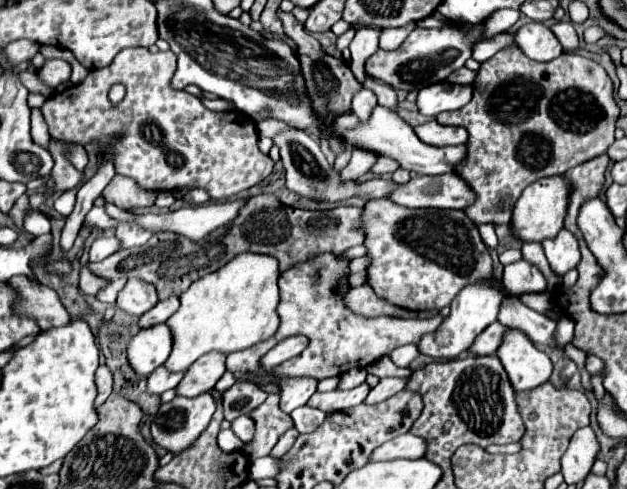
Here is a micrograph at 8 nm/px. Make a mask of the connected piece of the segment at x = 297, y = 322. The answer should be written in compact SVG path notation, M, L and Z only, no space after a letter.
M319 254L309 262L295 264L279 278L279 318L281 326L265 342L259 342L247 350L233 352L227 356L227 370L235 378L243 378L247 372L265 376L265 372L259 368L259 358L271 350L279 340L293 336L293 334L305 334L309 338L309 346L295 358L283 362L273 370L273 374L279 376L311 376L317 380L329 378L329 376L341 376L349 368L365 368L379 358L387 356L399 346L405 344L419 344L423 334L431 334L439 328L443 322L441 316L433 316L429 320L401 320L401 318L363 318L347 310L343 304L343 296L335 290L335 282L339 276L349 276L349 264L337 260L337 254Z

